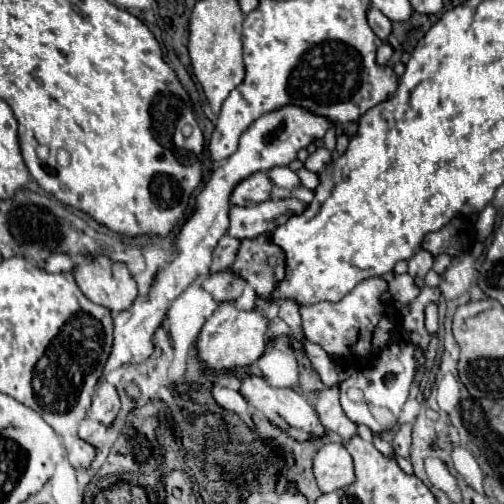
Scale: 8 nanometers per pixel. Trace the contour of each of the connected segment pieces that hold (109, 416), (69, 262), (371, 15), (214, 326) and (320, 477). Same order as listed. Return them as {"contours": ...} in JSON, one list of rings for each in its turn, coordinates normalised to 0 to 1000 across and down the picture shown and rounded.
{"contours":[[[[206,754],[190,774],[190,786],[183,790],[175,825],[214,845],[226,837],[234,813],[238,813],[238,790],[230,782],[230,770]]],[[[103,504],[91,516],[91,532],[95,540],[143,540],[151,532],[151,520],[135,508],[135,504]]],[[[738,12],[730,16],[726,32],[730,32],[730,48],[734,48],[734,56],[746,63],[746,71],[750,71],[754,79],[766,79],[770,67],[774,67],[774,56],[778,56],[774,40],[770,40],[754,20],[746,20],[746,16],[738,16]]],[[[440,599],[409,635],[393,671],[393,706],[421,734],[464,734],[504,722],[528,698],[528,659],[536,635],[512,615],[472,615],[456,599]]],[[[647,881],[623,909],[623,944],[639,976],[663,976],[702,956],[702,917],[683,881]]]]}

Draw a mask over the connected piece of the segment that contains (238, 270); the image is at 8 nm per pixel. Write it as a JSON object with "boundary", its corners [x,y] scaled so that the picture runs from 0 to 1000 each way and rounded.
{"boundary":[[[536,464],[480,476],[460,540],[484,552],[524,599],[544,599],[540,579],[563,556],[567,508],[536,480]]]}

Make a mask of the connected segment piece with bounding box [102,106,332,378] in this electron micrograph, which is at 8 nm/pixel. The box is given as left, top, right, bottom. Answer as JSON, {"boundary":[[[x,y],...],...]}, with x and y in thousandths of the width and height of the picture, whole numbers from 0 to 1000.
{"boundary":[[[563,210],[563,214],[552,214],[552,218],[544,218],[544,222],[532,222],[532,226],[516,230],[516,234],[476,270],[476,290],[472,290],[472,298],[468,298],[437,333],[425,337],[425,345],[421,345],[417,357],[409,361],[405,377],[393,385],[393,393],[389,393],[389,417],[385,417],[385,425],[373,433],[373,440],[361,448],[357,464],[353,464],[353,472],[349,472],[349,492],[353,492],[353,500],[349,500],[345,516],[341,516],[329,532],[317,536],[313,560],[298,571],[294,587],[270,591],[270,599],[266,599],[254,615],[246,615],[246,619],[238,619],[238,623],[226,627],[226,683],[222,683],[222,698],[218,698],[218,706],[214,706],[214,714],[210,714],[202,750],[206,750],[218,734],[226,734],[226,730],[234,730],[234,726],[242,726],[242,722],[250,722],[250,718],[258,718],[258,722],[278,722],[278,718],[286,718],[286,714],[302,702],[302,667],[306,667],[310,651],[321,643],[321,635],[329,631],[329,615],[333,615],[337,599],[345,599],[345,595],[357,587],[357,579],[365,579],[389,548],[409,548],[409,544],[417,540],[421,496],[425,496],[425,488],[429,488],[433,476],[448,464],[448,456],[452,456],[452,448],[456,448],[452,417],[456,417],[456,385],[460,385],[460,377],[464,377],[484,353],[500,349],[504,341],[516,341],[516,337],[532,341],[532,337],[540,337],[540,333],[548,333],[548,329],[571,329],[579,317],[587,317],[591,298],[611,294],[623,278],[643,274],[647,258],[651,258],[655,250],[659,250],[659,246],[655,246],[647,234],[627,230],[627,226],[619,226],[619,222],[603,218],[603,214],[591,214],[591,210]]]}

